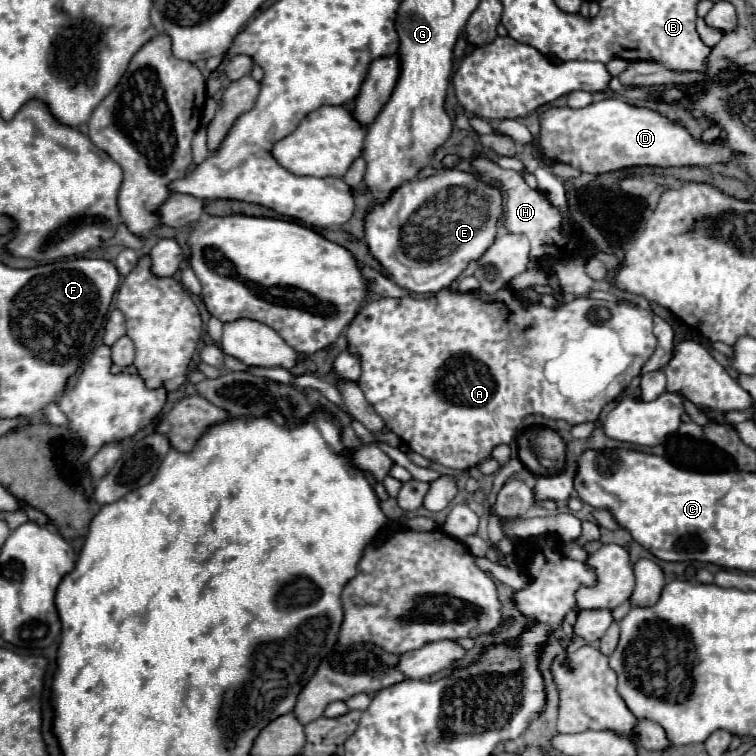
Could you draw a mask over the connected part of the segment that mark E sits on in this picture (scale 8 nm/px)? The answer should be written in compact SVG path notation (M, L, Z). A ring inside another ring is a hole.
M445 170L425 180L405 182L393 192L387 204L371 206L365 224L365 244L371 256L387 270L391 280L413 294L435 294L451 286L471 260L479 260L493 244L497 224L503 214L503 196L499 188L475 178L469 172Z

